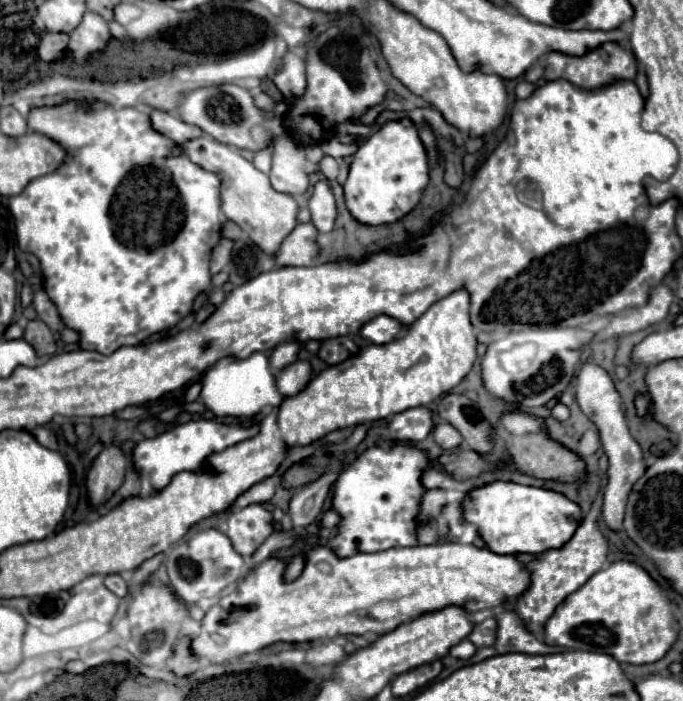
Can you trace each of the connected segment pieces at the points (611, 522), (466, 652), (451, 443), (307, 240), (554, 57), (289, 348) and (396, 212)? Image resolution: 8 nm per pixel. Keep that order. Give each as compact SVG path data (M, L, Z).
M588 361L580 367L578 377L576 377L576 399L580 409L590 417L590 421L598 427L600 431L600 441L604 447L604 453L608 455L608 487L604 493L604 507L602 507L602 517L606 521L606 527L612 531L620 531L622 529L622 519L624 519L624 507L628 501L628 495L632 491L632 485L642 477L642 473L646 471L646 465L642 461L642 451L638 447L638 443L632 439L628 425L626 425L626 417L620 409L620 395L614 387L612 377L596 363Z
M464 639L456 647L450 649L450 655L456 657L456 659L470 659L474 655L474 651L476 651L476 647L468 639Z
M438 423L432 433L434 433L436 443L438 443L444 451L452 451L452 449L456 449L458 445L462 445L462 435L460 435L450 423Z
M298 223L296 229L284 239L274 261L282 267L286 265L312 265L318 257L318 229L312 223Z
M604 43L582 57L550 53L546 59L546 73L544 73L546 81L568 79L568 83L576 83L576 87L584 91L592 91L592 87L604 87L604 83L612 83L612 79L634 79L634 77L636 77L636 59L620 43Z
M282 343L278 345L272 355L270 355L270 367L274 371L282 371L284 367L288 367L288 363L294 363L298 359L298 343Z
M408 117L388 121L354 153L350 173L344 183L346 207L350 215L364 225L394 223L418 205L426 185L428 155L418 135L416 123Z

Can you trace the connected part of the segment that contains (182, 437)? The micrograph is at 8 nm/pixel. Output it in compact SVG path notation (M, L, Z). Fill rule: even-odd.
M256 413L254 421L250 427L242 427L242 425L226 425L226 423L218 423L218 421L188 421L184 425L178 425L166 433L156 435L154 439L144 439L140 441L134 451L130 453L130 459L136 467L136 473L140 475L140 479L148 479L154 491L164 489L170 479L180 473L180 471L202 471L206 459L212 453L220 453L226 447L232 447L244 439L250 439L258 433L260 421L264 419L264 413Z

